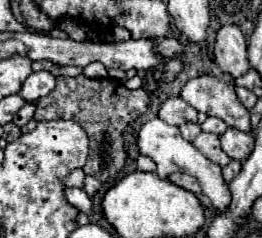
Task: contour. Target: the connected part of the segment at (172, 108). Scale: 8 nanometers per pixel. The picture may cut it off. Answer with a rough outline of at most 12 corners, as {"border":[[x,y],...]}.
{"border":[[169,98],[159,118],[181,126],[197,122],[197,110],[183,98]]}

